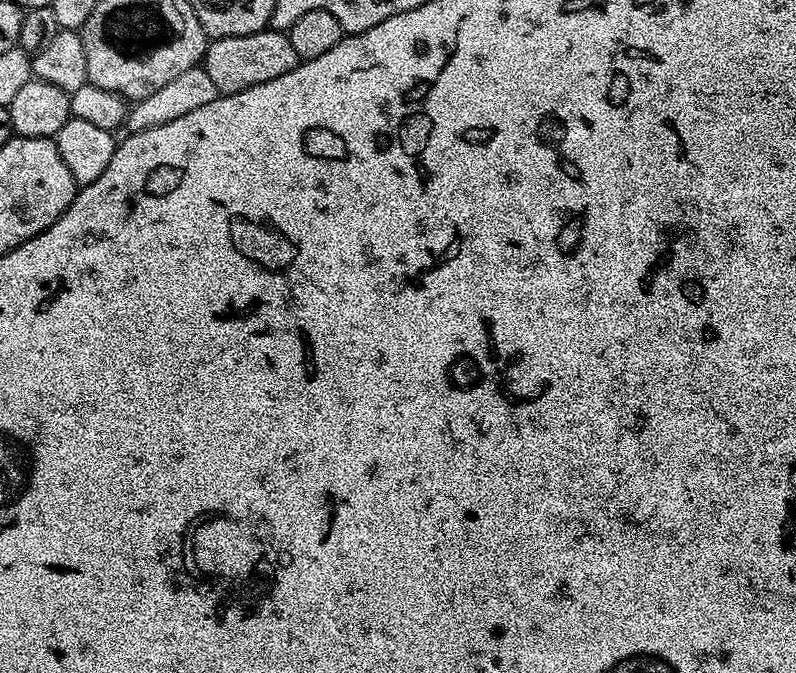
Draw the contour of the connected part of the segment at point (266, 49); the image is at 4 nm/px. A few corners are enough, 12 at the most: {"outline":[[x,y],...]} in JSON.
{"outline":[[275,30],[213,39],[202,66],[217,93],[250,90],[301,62]]}

